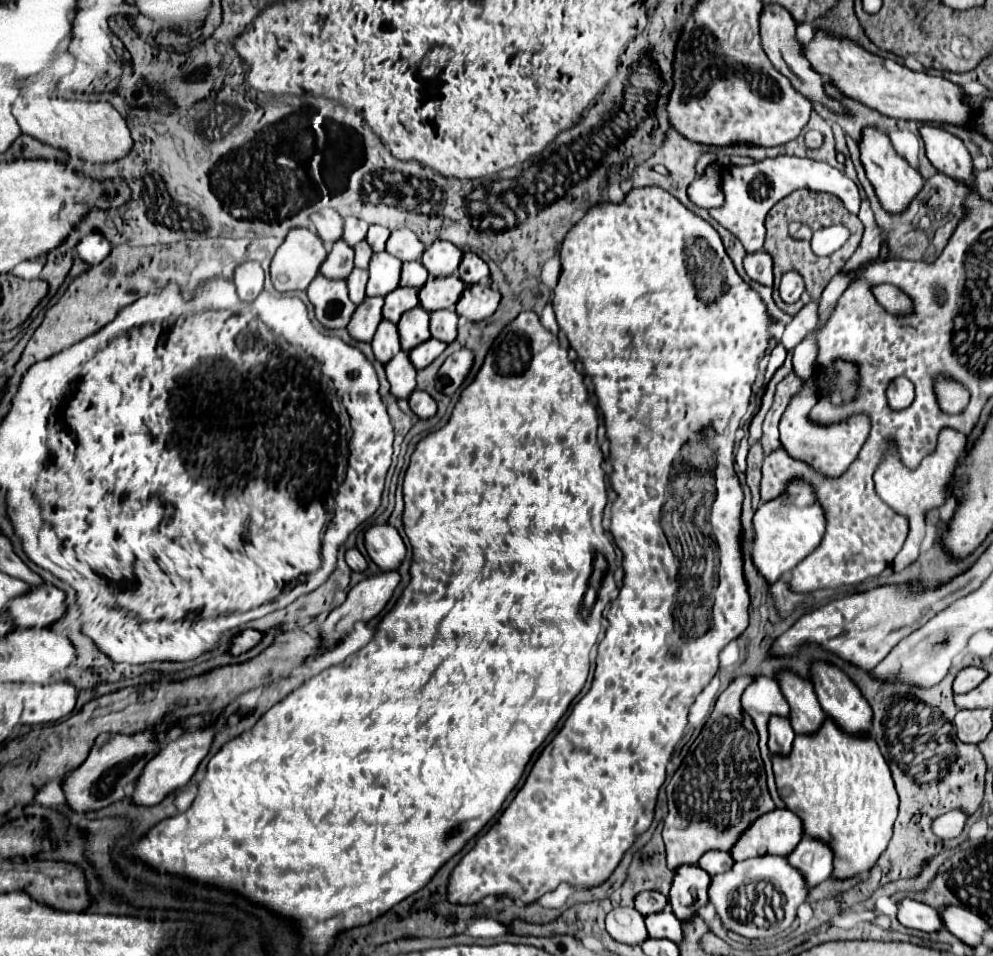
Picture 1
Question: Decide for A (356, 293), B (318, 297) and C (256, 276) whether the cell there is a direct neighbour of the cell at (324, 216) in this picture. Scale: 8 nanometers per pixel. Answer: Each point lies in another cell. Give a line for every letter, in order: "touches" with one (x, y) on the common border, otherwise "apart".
A: apart
B: apart
C: apart

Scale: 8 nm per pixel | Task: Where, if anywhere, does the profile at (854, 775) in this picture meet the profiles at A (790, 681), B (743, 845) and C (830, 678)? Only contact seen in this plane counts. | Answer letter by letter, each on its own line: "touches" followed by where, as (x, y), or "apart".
A: touches (814, 732)
B: touches (798, 817)
C: touches (846, 732)

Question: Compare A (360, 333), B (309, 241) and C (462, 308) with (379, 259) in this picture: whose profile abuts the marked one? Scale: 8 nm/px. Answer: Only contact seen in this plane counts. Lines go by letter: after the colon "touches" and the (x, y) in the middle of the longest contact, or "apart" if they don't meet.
A: touches (375, 295)
B: apart
C: apart

